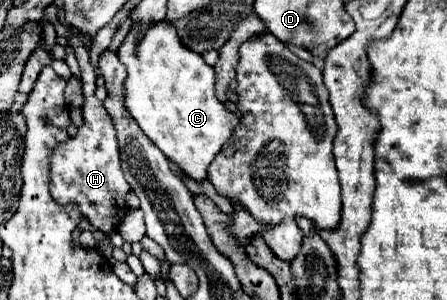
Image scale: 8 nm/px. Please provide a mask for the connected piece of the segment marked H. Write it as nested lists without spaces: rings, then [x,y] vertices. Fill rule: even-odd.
[[[84,33],[68,39],[68,43],[76,51],[76,57],[78,57],[78,63],[82,69],[84,125],[78,127],[78,133],[74,137],[70,137],[66,143],[60,143],[54,149],[54,155],[50,161],[50,183],[52,183],[50,191],[58,203],[78,203],[80,213],[84,217],[88,217],[96,229],[108,233],[116,225],[120,225],[122,217],[128,211],[128,207],[124,203],[124,195],[130,191],[130,185],[124,179],[124,171],[120,167],[120,151],[118,151],[118,141],[114,135],[114,123],[110,123],[106,109],[94,97],[96,71],[90,65],[84,41],[86,41]]]

